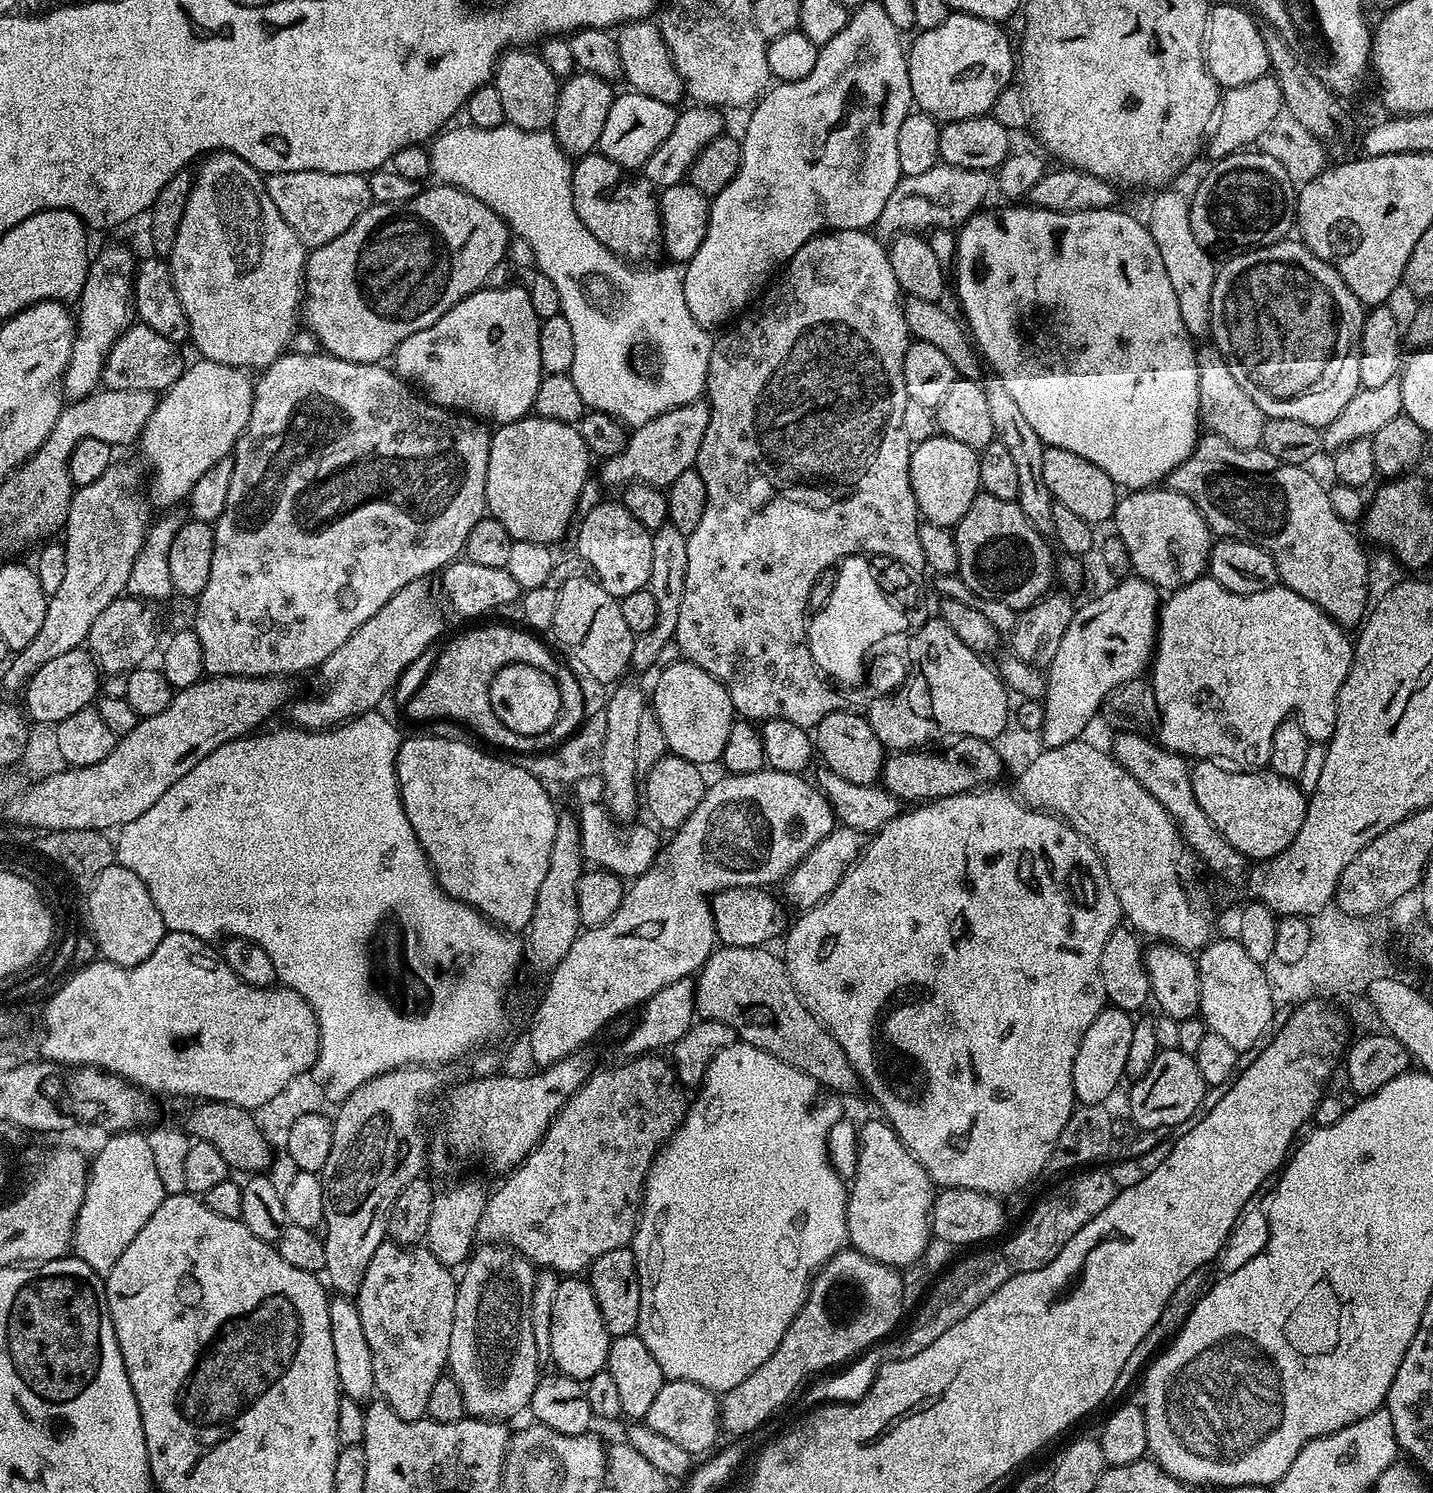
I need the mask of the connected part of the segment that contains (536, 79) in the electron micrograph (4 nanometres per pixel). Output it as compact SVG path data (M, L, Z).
M538 54L532 56L501 55L494 73L494 83L502 98L502 110L507 123L527 132L551 129L558 106L561 81Z

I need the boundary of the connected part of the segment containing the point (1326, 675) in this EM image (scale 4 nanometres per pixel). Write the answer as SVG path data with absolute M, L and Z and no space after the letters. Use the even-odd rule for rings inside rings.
M1205 574L1169 596L1158 609L1156 646L1150 661L1154 708L1160 711L1161 748L1196 762L1227 762L1240 770L1264 770L1268 768L1274 732L1293 714L1309 741L1332 739L1338 694L1352 668L1354 651L1353 641L1350 636L1348 640L1341 625L1314 602L1283 586L1258 594L1234 594ZM1230 724L1246 724L1246 736Z

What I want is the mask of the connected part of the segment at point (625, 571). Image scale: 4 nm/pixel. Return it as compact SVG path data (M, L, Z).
M623 503L598 504L590 514L579 518L578 525L576 548L581 558L592 567L591 575L611 596L619 598L648 587L652 533L624 508Z

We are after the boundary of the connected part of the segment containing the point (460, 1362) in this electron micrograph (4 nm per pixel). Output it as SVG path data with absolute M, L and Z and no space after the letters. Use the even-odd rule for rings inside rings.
M484 1242L468 1257L462 1271L464 1277L459 1277L456 1286L454 1322L450 1326L448 1368L458 1386L462 1386L462 1398L466 1398L469 1417L504 1422L509 1419L507 1416L516 1416L531 1405L536 1381L542 1375L542 1358L534 1342L534 1326L530 1326L537 1269L515 1247Z

